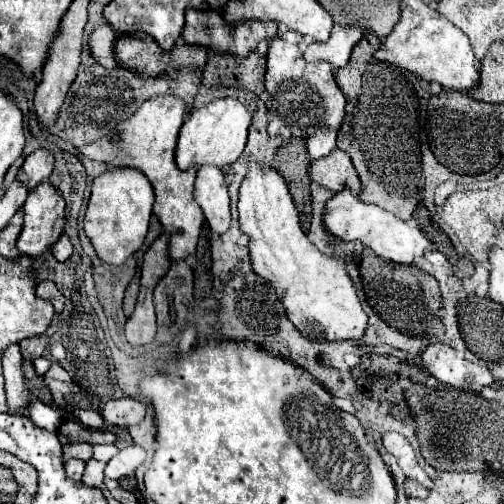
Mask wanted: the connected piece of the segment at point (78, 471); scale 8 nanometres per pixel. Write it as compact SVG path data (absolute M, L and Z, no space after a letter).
M70 459L70 461L66 461L66 475L68 475L72 481L80 481L82 473L84 473L84 461L80 461L80 459Z

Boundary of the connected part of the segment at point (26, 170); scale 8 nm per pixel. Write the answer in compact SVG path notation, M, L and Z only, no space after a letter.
M38 149L38 151L34 151L32 155L26 157L26 161L24 161L24 165L20 167L16 179L18 179L20 183L24 183L24 187L26 187L28 191L32 191L32 189L38 187L44 179L50 177L52 169L54 169L54 157L52 157L52 153L48 153L48 151L44 151L44 149Z

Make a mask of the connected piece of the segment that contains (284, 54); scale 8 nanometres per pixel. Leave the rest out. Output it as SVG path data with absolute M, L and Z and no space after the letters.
M280 37L270 39L266 53L266 99L268 113L272 115L268 123L268 135L276 137L280 131L288 129L290 135L308 139L318 129L340 129L344 119L346 99L334 81L334 69L326 61L308 63L298 45L292 45Z

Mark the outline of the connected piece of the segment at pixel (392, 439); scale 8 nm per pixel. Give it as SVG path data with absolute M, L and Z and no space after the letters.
M384 433L384 435L382 435L382 445L386 447L386 451L390 451L390 453L396 457L400 469L404 471L404 475L406 475L408 479L414 479L414 481L418 481L420 485L424 485L426 489L432 489L434 483L432 483L432 479L424 473L424 469L418 465L416 455L414 455L414 451L412 451L412 445L408 443L406 437L402 437L400 433Z

